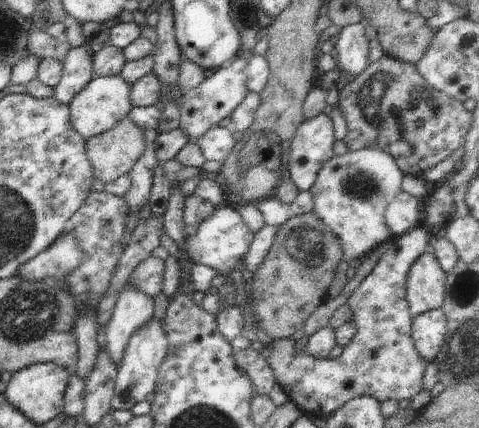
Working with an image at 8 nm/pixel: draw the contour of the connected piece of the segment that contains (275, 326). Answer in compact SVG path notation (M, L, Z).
M314 212L286 220L276 232L273 247L253 276L254 319L261 336L288 339L328 298L336 270L343 260L338 236Z

